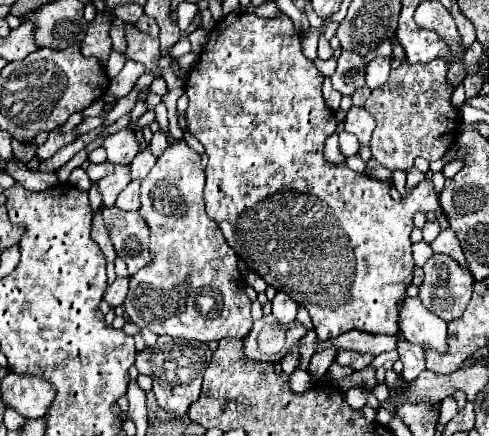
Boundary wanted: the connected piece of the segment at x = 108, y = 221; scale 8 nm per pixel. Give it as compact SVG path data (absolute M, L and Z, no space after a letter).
M103 208L103 220L109 232L109 238L115 246L115 252L125 260L129 276L143 268L149 256L149 228L137 212L125 212L119 208Z

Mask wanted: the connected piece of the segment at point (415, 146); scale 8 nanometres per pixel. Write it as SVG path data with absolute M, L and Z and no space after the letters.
M445 58L429 64L403 64L391 70L385 86L371 92L365 110L375 118L377 126L371 136L373 160L389 170L409 170L417 156L425 160L439 160L457 140L461 116L451 104L453 86L447 82L449 62Z

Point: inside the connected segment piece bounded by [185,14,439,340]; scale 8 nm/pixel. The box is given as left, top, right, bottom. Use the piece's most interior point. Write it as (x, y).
(255, 103)

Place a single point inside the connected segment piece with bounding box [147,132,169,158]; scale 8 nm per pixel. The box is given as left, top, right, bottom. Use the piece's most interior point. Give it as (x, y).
(158, 144)

